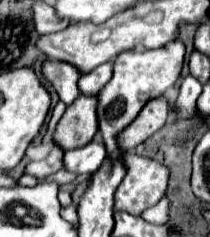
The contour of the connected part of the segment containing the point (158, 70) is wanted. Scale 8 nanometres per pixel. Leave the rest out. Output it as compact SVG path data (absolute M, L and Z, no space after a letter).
M173 40L165 48L155 48L147 52L123 52L115 58L113 62L113 76L105 84L105 88L97 94L97 118L99 118L99 134L107 146L107 154L117 152L115 144L115 134L131 124L135 116L141 112L141 108L153 100L163 96L167 88L171 88L183 66L183 56L185 56L185 46L179 40Z

